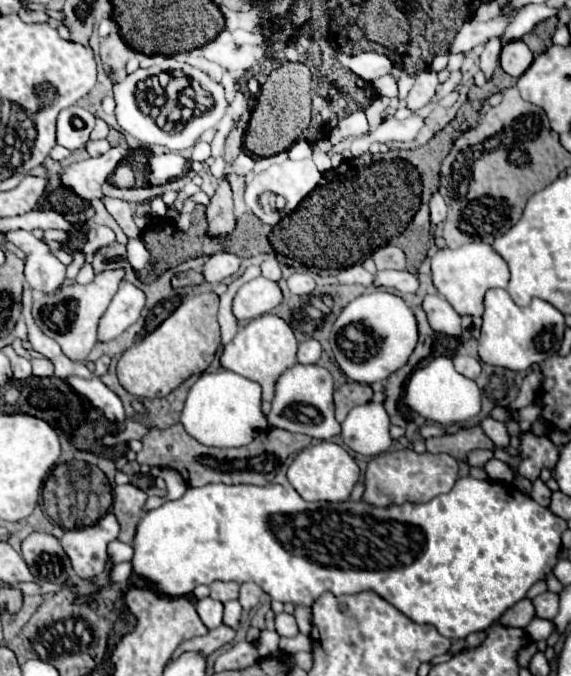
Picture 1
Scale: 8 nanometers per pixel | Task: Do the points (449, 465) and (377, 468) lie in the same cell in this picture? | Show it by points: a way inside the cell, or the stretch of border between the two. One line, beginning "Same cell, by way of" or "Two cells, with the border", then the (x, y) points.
Same cell, by way of (412, 480)

